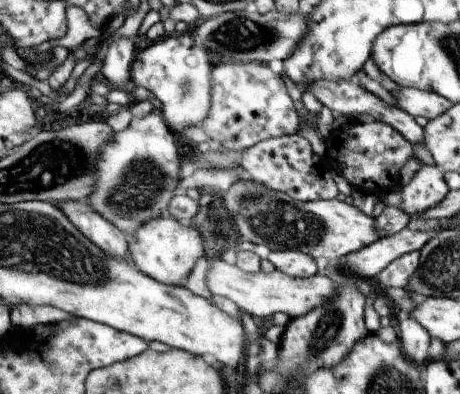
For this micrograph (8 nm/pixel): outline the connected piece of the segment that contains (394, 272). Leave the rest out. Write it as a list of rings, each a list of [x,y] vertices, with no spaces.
[[[422,250],[405,253],[390,262],[375,277],[380,284],[380,288],[391,287],[407,288],[411,276],[416,268],[419,268],[422,259]]]

